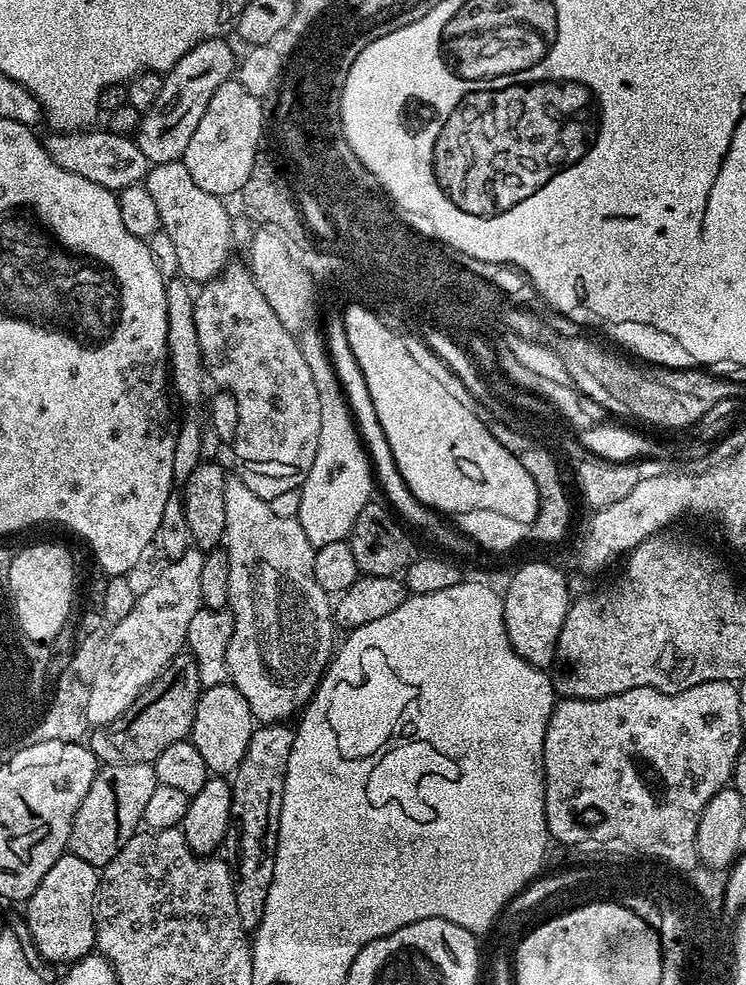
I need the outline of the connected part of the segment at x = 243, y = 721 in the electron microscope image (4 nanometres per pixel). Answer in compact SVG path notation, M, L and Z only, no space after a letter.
M225 682L201 691L190 739L198 754L202 754L202 762L206 762L212 776L228 778L238 770L239 763L246 755L253 731L250 702L246 702L246 698L238 694L232 683Z

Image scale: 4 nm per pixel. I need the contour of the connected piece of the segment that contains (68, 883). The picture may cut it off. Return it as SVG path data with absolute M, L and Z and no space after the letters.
M71 854L60 856L58 862L46 870L46 878L38 882L38 890L34 890L26 902L28 929L41 961L71 966L95 949L94 905L99 884L98 869Z

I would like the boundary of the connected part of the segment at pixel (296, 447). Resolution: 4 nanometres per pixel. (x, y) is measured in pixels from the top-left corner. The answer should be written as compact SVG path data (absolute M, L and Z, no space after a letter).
M229 262L225 264L220 274L207 281L201 288L204 289L200 293L197 291L194 296L194 330L197 331L198 346L201 350L203 369L207 379L209 381L213 380L217 389L229 392L236 403L238 430L234 441L237 468L235 468L235 471L238 473L240 480L246 482L246 486L250 486L250 490L254 490L254 494L258 494L258 498L270 501L277 498L278 494L299 489L300 485L304 483L306 474L310 474L310 466L314 466L314 454L318 454L318 434L322 434L322 406L318 402L318 386L314 386L314 378L310 375L310 366L306 366L306 358L302 358L299 339L286 326L282 326L282 322L278 322L278 314L274 314L274 310L270 306L270 302L266 302L262 290L258 290L256 280L252 277L247 263L235 264L235 262Z

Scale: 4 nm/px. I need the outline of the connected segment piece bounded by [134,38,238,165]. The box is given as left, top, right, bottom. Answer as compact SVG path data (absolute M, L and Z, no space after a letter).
M227 39L204 40L194 50L190 50L163 77L164 84L159 88L157 100L140 117L140 126L134 139L138 149L148 159L149 165L165 164L183 160L186 146L190 146L190 137L194 134L214 90L222 82L233 79L237 71L238 56L232 53Z

